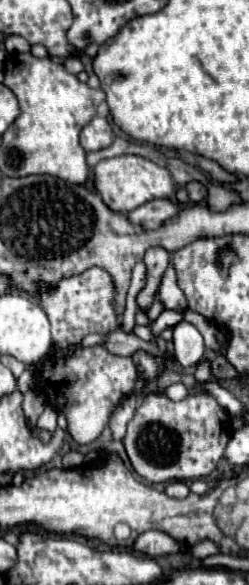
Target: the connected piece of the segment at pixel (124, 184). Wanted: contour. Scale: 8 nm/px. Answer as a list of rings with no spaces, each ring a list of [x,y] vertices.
[[[132,154],[100,160],[94,168],[94,184],[96,184],[96,190],[102,196],[104,204],[108,204],[108,208],[112,208],[114,212],[122,212],[122,214],[138,208],[140,204],[144,204],[148,200],[172,198],[172,194],[174,194],[172,174],[166,168],[162,168],[142,156],[132,156]]]

